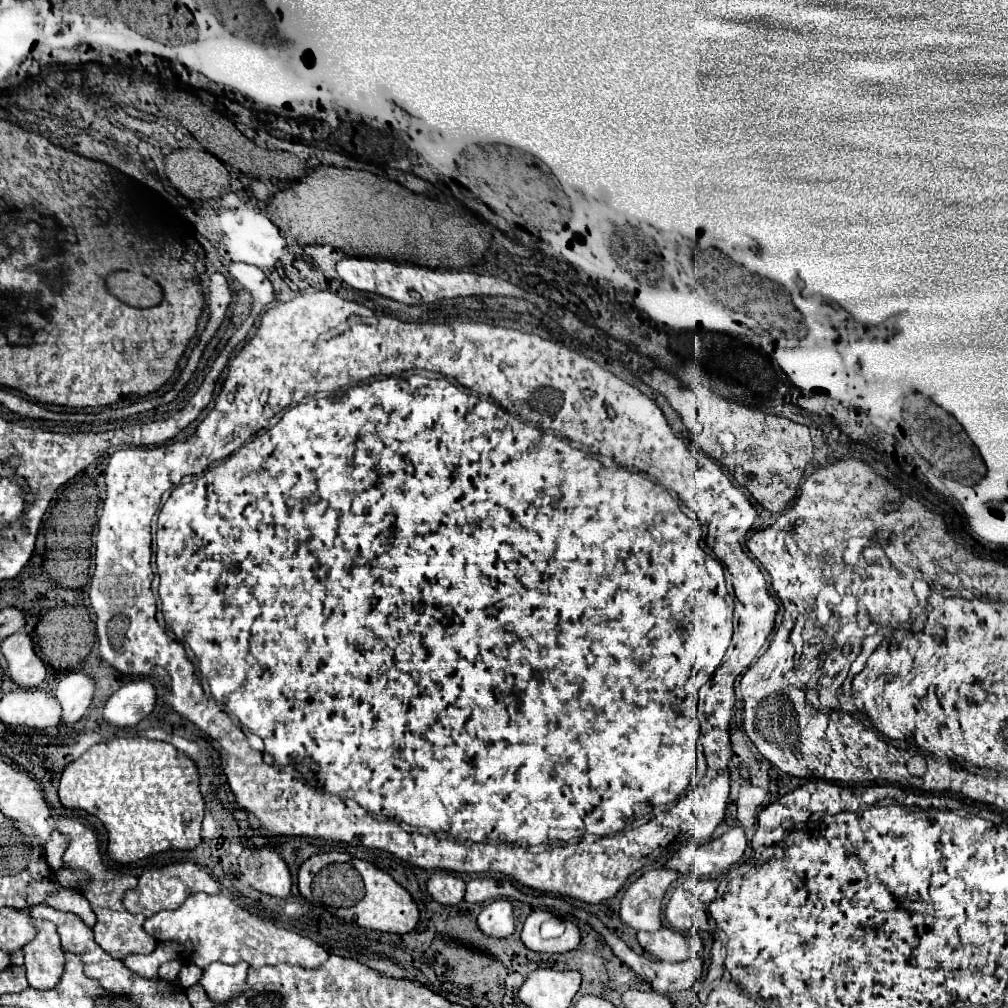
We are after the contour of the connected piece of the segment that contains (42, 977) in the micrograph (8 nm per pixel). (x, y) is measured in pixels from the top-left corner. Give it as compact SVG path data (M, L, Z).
M32 920L36 926L36 936L28 942L24 950L26 978L32 988L52 988L64 970L64 954L60 950L60 938L52 922Z

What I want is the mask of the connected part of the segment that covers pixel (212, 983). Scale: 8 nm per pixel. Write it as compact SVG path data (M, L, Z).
M214 962L208 970L204 970L198 984L204 986L208 998L214 1004L232 1002L242 994L242 988L246 982L246 970L248 970L248 964L244 962L238 962L232 966Z

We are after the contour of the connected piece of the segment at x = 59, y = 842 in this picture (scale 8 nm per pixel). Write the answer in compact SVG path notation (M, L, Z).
M58 830L52 834L52 838L48 840L48 846L44 850L44 856L46 856L46 862L48 866L58 872L62 868L62 854L66 850L66 844L68 844L68 838L64 838Z

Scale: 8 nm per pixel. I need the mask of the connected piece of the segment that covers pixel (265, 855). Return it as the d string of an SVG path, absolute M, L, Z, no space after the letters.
M244 850L238 858L240 872L252 888L274 898L286 898L292 876L286 862L272 850Z

